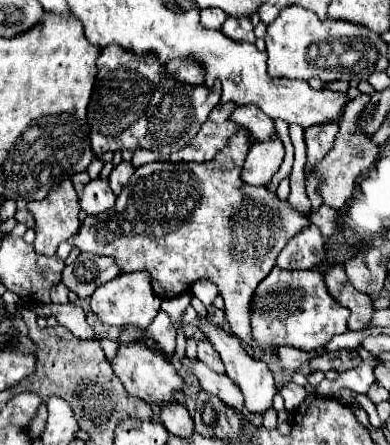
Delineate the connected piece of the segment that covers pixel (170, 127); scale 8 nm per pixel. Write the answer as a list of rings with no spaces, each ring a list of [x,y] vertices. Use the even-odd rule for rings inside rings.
[[[104,48],[98,62],[96,84],[88,106],[90,140],[96,156],[116,150],[156,150],[162,154],[176,152],[190,144],[210,110],[218,104],[218,92],[172,80],[158,60],[134,56],[122,48]]]

